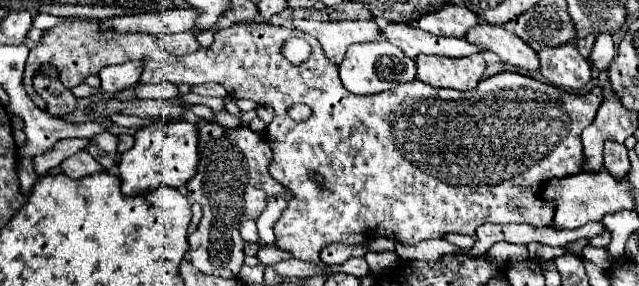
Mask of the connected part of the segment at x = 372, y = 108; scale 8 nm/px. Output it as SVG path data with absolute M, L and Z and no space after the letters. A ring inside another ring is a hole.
M68 18L64 20L62 24L56 24L54 28L46 30L44 36L40 38L40 46L32 48L30 50L30 56L28 56L28 62L26 62L26 70L24 70L24 88L26 92L30 94L32 102L38 106L38 108L46 108L46 102L36 96L34 88L32 88L32 78L34 78L34 72L40 68L40 64L48 62L52 66L58 68L60 76L62 76L62 82L64 86L70 90L78 84L82 84L86 80L86 76L92 76L92 74L98 74L104 66L110 66L110 64L124 64L126 60L142 60L144 62L144 72L142 72L142 78L140 82L142 84L158 84L158 82L172 82L172 84L208 84L208 82L216 82L216 84L222 84L228 92L228 96L232 98L246 98L246 100L252 100L256 104L268 104L274 108L274 118L272 122L266 128L266 142L274 154L274 160L270 164L270 176L286 186L286 190L292 194L292 200L290 200L290 206L286 208L286 212L281 215L278 221L274 225L275 244L286 252L292 252L294 258L300 258L300 260L306 260L306 262L314 262L318 264L320 262L320 250L332 242L344 242L344 244L366 244L368 240L372 240L372 234L374 238L378 236L386 236L386 238L392 238L396 242L402 242L402 244L418 244L422 240L430 240L430 238L440 238L448 232L456 232L456 234L474 234L478 226L486 224L486 222L494 222L494 224L508 224L508 222L516 222L516 224L532 224L532 226L548 226L552 216L554 216L554 204L552 202L544 202L540 198L540 190L542 190L542 184L550 178L564 178L564 176L572 176L572 174L578 174L582 170L582 164L584 164L584 154L582 154L582 144L580 144L580 132L594 120L596 116L596 110L598 106L602 104L602 90L600 88L594 88L592 92L584 94L584 96L578 96L578 94L568 94L556 86L548 86L544 82L538 82L530 76L522 76L522 74L512 74L512 72L502 72L502 74L496 74L492 78L486 78L486 80L480 80L478 82L478 88L470 90L470 92L458 92L458 90L446 90L446 88L434 88L434 86L426 86L422 80L414 80L414 82L406 82L402 86L396 86L394 90L388 90L386 94L368 94L368 96L358 96L358 94L350 94L340 78L338 78L338 70L336 70L336 64L332 64L320 50L320 44L310 36L310 34L302 34L298 30L290 30L290 28L282 28L282 26L274 26L274 24L266 24L266 22L248 22L248 24L232 24L228 28L222 28L222 30L216 30L214 32L214 42L208 46L208 48L198 48L196 52L190 52L190 54L184 54L184 56L174 56L170 54L168 50L164 50L162 46L162 38L156 36L156 34L140 34L140 32L128 32L128 34L118 34L116 30L104 30L100 20L92 20L92 18ZM290 38L304 38L310 46L312 46L312 52L310 52L310 58L302 64L292 64L288 62L284 56L282 56L282 48L284 44L290 40ZM294 104L306 104L312 108L312 116L306 120L306 122L294 122L290 116L288 116L288 108L292 108ZM312 174L320 174L322 176L322 184L318 184Z

